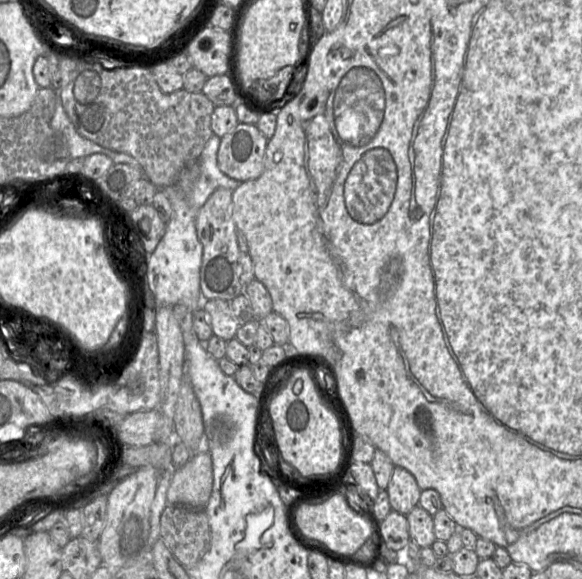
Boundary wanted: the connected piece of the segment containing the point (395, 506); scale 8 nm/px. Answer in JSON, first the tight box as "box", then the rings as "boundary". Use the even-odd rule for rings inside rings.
{"box":[386,466,422,516],"boundary":[[[395,466],[386,491],[392,510],[406,516],[418,505],[422,490],[408,470]]]}

